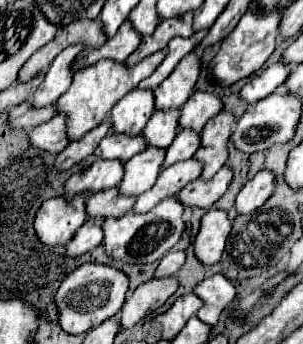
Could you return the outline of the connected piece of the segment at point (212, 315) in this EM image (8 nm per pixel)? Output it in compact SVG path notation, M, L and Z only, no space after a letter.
M223 274L205 278L193 292L205 302L197 316L207 324L217 324L221 312L235 300L235 284Z

